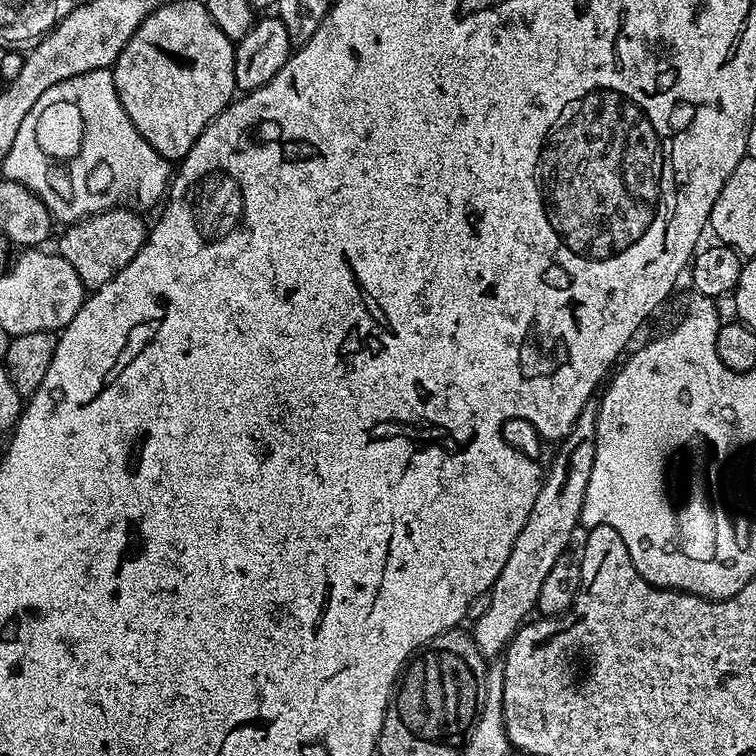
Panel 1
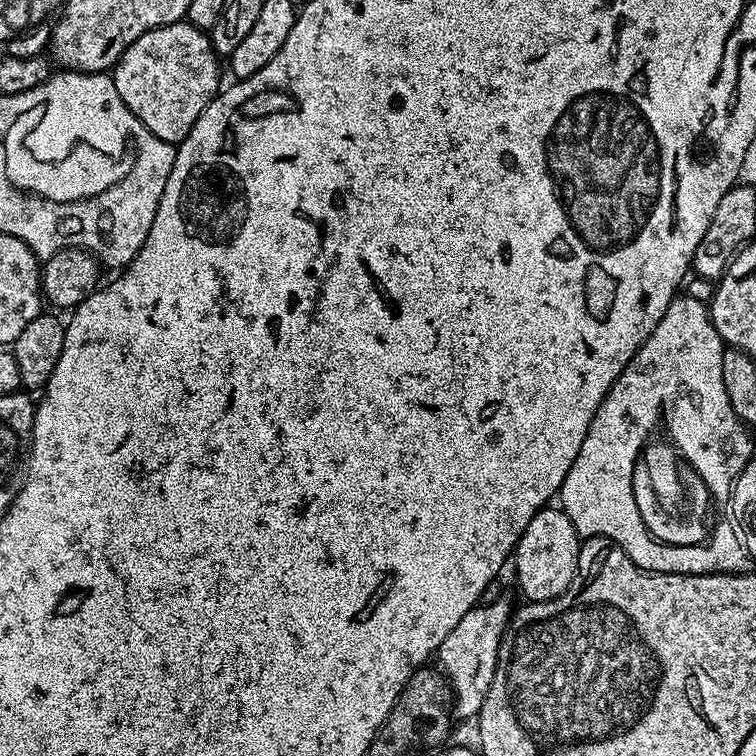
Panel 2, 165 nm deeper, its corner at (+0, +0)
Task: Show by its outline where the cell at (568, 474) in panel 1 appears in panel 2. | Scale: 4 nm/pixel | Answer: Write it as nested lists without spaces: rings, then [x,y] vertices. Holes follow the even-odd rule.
[[[496,600],[493,604],[486,604],[471,608],[468,611],[466,618],[462,618],[462,622],[458,622],[458,626],[454,626],[454,630],[450,630],[450,634],[446,634],[446,642],[442,642],[438,653],[438,661],[440,660],[441,664],[439,667],[448,677],[448,683],[452,686],[454,712],[459,719],[460,716],[464,720],[470,719],[471,716],[472,719],[479,717],[482,702],[486,702],[486,694],[490,690],[490,682],[494,682],[494,670],[498,666],[500,643],[504,637],[504,632],[508,629],[508,622],[514,615],[513,605],[508,605],[504,600]]]

